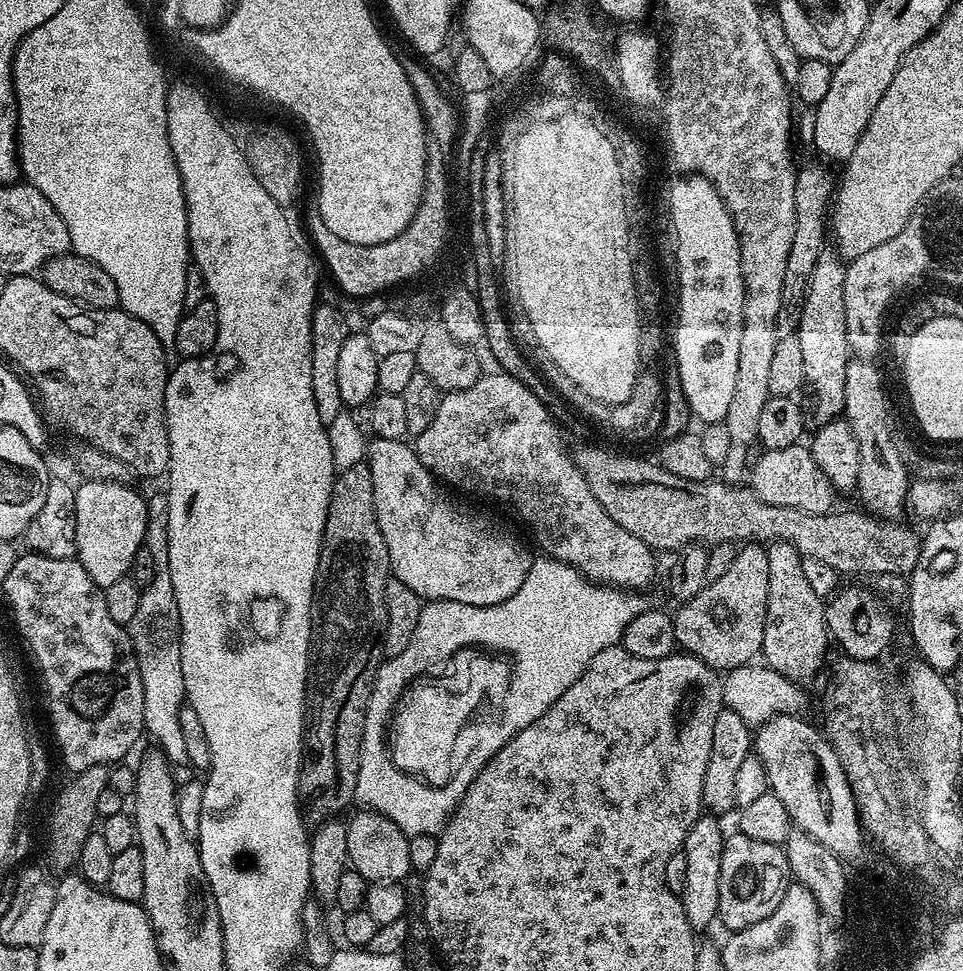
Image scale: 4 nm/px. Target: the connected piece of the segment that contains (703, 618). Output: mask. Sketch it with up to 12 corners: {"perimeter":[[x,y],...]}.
{"perimeter":[[745,543],[674,616],[677,645],[717,670],[762,652],[767,551]]}

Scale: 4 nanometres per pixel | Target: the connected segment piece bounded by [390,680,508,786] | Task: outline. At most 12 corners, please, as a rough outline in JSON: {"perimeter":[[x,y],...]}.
{"perimeter":[[507,680],[464,696],[409,685],[396,705],[396,768],[447,784],[464,723]]}

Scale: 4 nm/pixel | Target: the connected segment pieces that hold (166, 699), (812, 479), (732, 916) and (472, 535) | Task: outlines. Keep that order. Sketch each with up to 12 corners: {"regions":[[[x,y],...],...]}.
{"regions":[[[147,497],[154,570],[126,626],[143,674],[143,720],[185,765],[180,615],[169,500]],[[799,444],[766,450],[748,476],[770,505],[824,515],[835,489]],[[739,830],[725,839],[718,920],[729,933],[770,918],[788,853]],[[369,439],[391,575],[494,606],[534,559],[455,504],[411,443]]]}

